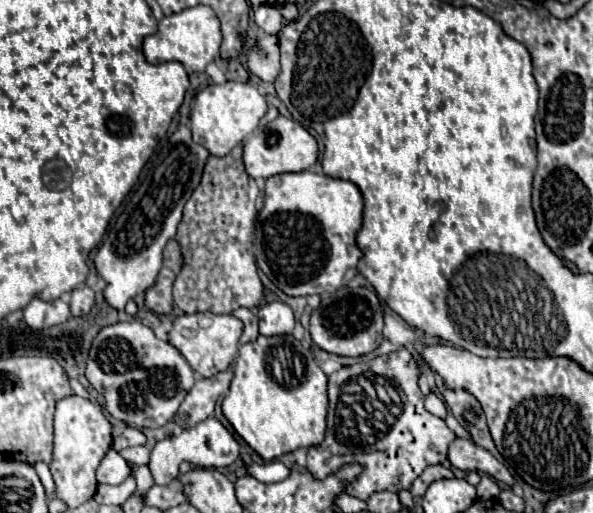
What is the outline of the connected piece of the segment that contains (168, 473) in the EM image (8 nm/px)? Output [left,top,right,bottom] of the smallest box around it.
[149,418,239,484]

